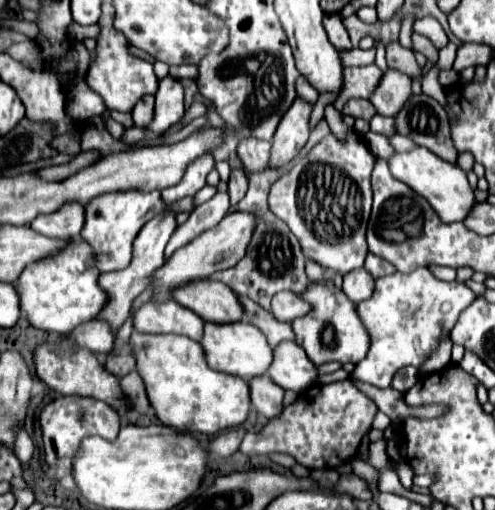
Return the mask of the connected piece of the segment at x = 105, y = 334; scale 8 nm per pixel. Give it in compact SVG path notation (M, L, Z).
M87 321L85 325L79 325L73 335L77 347L87 347L93 353L109 353L113 349L115 331L109 329L105 321Z

